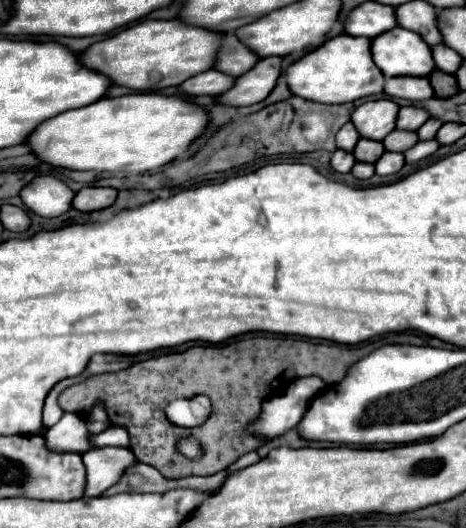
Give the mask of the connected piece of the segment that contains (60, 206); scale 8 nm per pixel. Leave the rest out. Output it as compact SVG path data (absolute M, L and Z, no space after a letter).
M37 176L21 190L23 204L43 218L55 218L71 208L73 190L55 176Z

